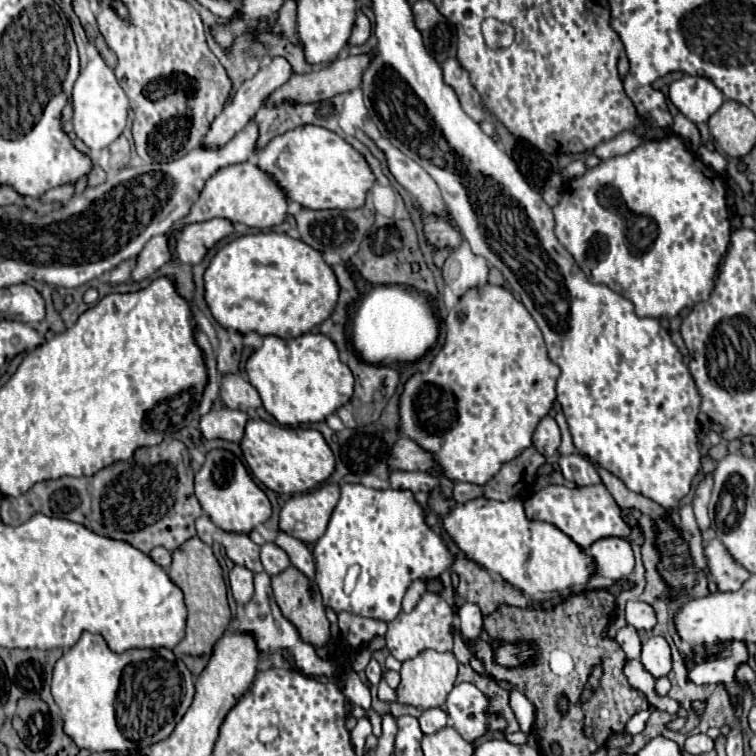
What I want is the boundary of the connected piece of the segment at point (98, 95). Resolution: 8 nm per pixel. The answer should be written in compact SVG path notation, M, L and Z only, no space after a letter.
M95 57L87 63L87 67L79 73L75 87L73 87L73 125L77 137L89 147L89 149L103 149L115 141L127 123L127 113L129 113L129 101L127 95L123 93L121 85L117 83L113 69L105 65L101 57Z

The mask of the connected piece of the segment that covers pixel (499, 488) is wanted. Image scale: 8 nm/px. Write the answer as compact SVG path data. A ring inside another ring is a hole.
M531 445L523 449L515 459L501 465L499 473L493 475L485 485L473 485L473 483L453 483L453 497L457 503L467 503L477 497L495 499L495 501L509 501L523 493L527 485L535 479L537 469L547 459Z

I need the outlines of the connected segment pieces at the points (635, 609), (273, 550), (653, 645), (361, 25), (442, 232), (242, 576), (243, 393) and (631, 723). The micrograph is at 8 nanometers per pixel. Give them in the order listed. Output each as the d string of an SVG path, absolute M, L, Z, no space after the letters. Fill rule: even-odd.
M629 600L627 602L625 618L627 623L633 625L637 631L651 631L657 623L653 607L639 600Z
M265 543L261 547L261 563L269 575L279 575L281 571L285 571L291 565L287 553L283 549L279 549L275 543Z
M649 637L641 649L641 665L653 675L663 677L671 671L671 651L663 637Z
M359 11L357 19L355 19L355 27L353 33L349 37L349 45L363 45L371 35L371 21Z
M425 215L425 235L427 235L427 241L433 243L435 247L449 245L451 249L457 249L461 241L461 235L455 229L451 229L447 221L435 221L435 217L431 215Z
M235 565L229 573L229 583L237 605L245 605L253 597L253 573L247 567Z
M225 375L221 383L221 399L229 409L247 411L261 407L257 389L243 375Z
M649 709L635 713L635 715L627 721L627 725L625 725L623 733L629 733L629 735L637 735L637 733L641 733L641 731L643 731L643 727L645 727L645 723L647 723L647 719L649 719L649 715L651 715L651 711L649 711Z

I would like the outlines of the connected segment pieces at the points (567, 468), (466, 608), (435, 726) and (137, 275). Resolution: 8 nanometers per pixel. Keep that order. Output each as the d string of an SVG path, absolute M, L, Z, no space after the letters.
M577 453L559 457L559 467L561 467L563 477L567 481L575 483L575 485L583 487L583 485L597 485L597 483L601 483L597 467L593 463L589 463L587 459L583 459L581 455L577 455Z
M465 603L459 609L457 619L459 619L459 631L461 631L461 635L463 635L465 641L479 639L481 629L483 629L483 615L481 615L481 611L479 611L477 605Z
M427 709L419 717L419 725L421 725L421 731L425 735L437 733L439 729L443 729L447 725L447 715L441 709Z
M157 235L143 247L143 251L137 257L137 267L133 269L135 281L141 281L153 275L161 265L165 265L171 259L169 239L171 239L169 235Z

